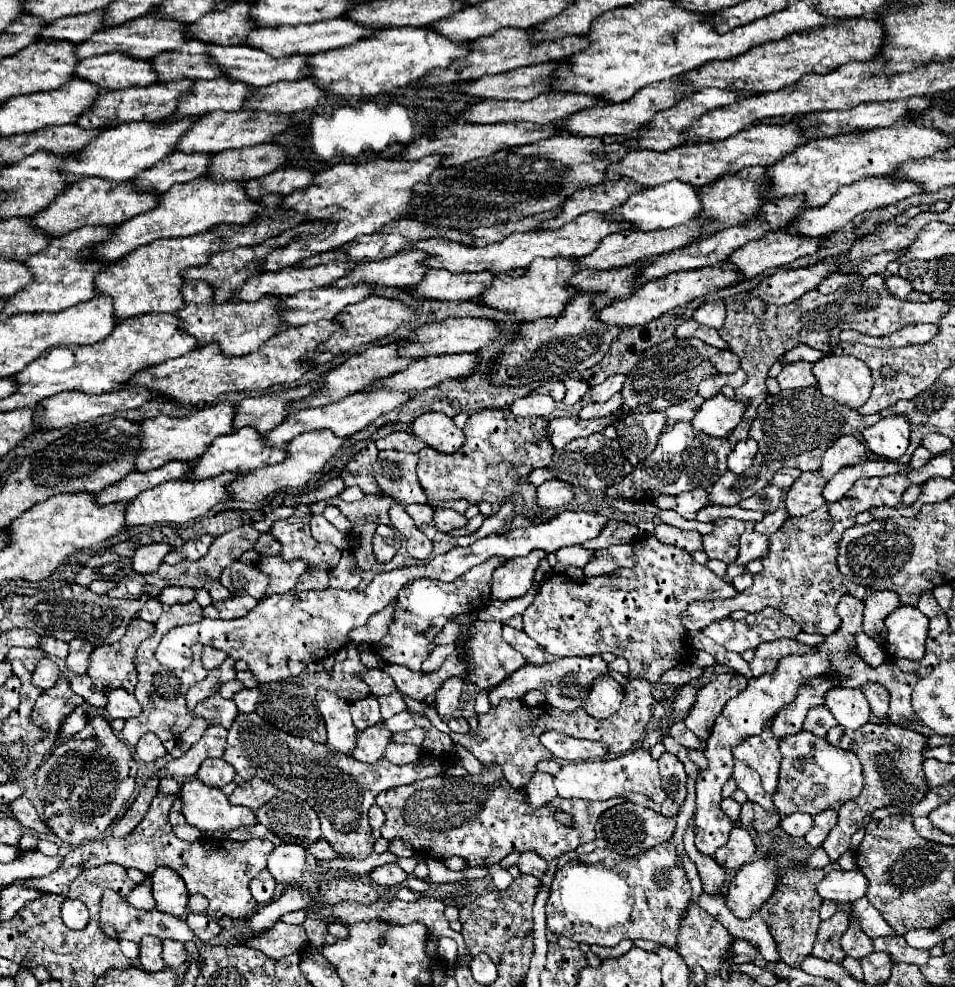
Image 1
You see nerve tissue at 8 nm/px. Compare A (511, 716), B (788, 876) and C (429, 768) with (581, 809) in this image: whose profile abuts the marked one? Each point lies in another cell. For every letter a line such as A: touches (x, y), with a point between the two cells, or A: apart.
A: touches (504, 776)
B: apart
C: touches (406, 784)

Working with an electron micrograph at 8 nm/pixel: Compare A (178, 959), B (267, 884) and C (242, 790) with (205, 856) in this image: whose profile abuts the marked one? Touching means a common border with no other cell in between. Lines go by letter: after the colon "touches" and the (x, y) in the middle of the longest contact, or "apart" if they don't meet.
A: apart
B: touches (249, 887)
C: apart

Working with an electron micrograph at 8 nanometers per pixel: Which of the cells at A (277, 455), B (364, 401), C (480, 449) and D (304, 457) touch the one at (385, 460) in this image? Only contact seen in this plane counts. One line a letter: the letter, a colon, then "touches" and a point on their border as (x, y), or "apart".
A: apart
B: apart
C: touches (419, 480)
D: apart

